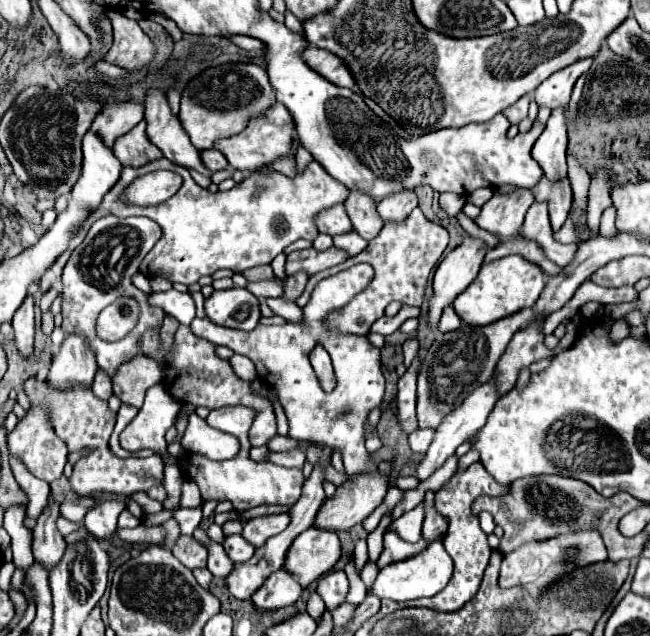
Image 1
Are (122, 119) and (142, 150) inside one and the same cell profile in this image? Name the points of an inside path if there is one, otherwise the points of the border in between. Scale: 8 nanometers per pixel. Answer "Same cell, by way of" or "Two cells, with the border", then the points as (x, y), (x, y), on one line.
Two cells, with the border (112, 148), (119, 137), (128, 133), (135, 125), (144, 120)

